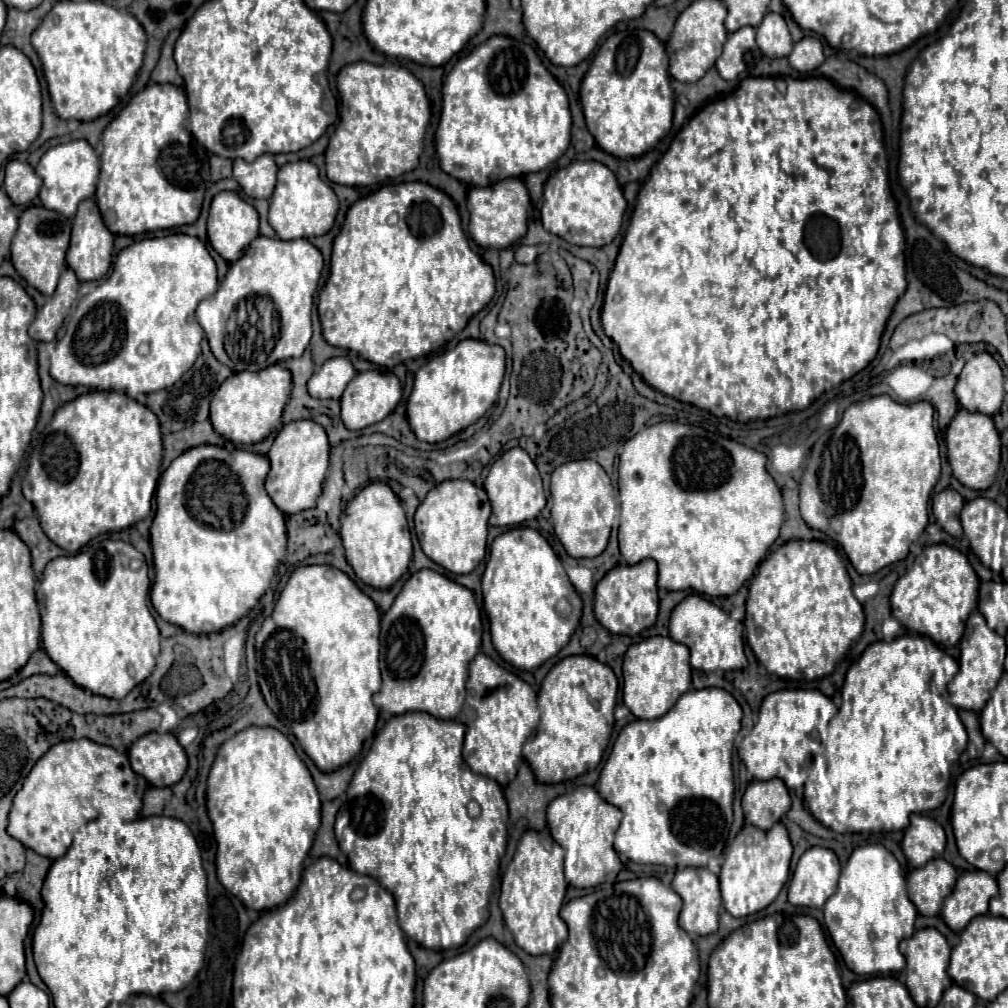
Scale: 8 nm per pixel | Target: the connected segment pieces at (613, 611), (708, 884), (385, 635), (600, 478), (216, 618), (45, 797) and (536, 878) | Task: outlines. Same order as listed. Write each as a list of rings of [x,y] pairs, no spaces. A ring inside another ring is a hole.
[[[643,560],[635,566],[619,564],[609,570],[595,586],[595,618],[609,634],[637,636],[641,630],[651,628],[657,620],[659,594],[657,594],[657,564]]]
[[[685,868],[675,874],[671,888],[683,900],[679,926],[685,932],[699,936],[717,932],[721,894],[715,874],[707,868]]]
[[[419,570],[413,574],[393,606],[381,618],[381,690],[373,696],[377,708],[389,714],[427,712],[439,720],[455,720],[465,702],[465,682],[469,676],[469,662],[481,648],[481,612],[475,604],[473,592],[457,582],[445,578],[435,570]]]
[[[575,460],[561,464],[551,474],[551,518],[557,538],[573,558],[599,556],[609,540],[613,518],[617,514],[617,502],[613,486],[605,470],[595,460]]]
[[[219,446],[189,448],[163,472],[155,494],[157,510],[151,524],[155,568],[151,602],[163,620],[191,634],[219,632],[247,616],[265,594],[287,548],[285,516],[263,488],[267,474],[269,460],[265,456],[245,450],[227,452]]]
[[[87,738],[67,740],[49,748],[25,778],[13,800],[7,832],[25,848],[55,860],[67,852],[73,832],[81,822],[89,822],[99,814],[115,814],[123,822],[137,820],[145,790],[145,780],[129,768],[125,754]]]
[[[547,828],[541,832],[529,830],[519,840],[515,856],[503,874],[499,906],[505,926],[511,930],[517,946],[531,956],[553,954],[567,940],[567,924],[559,916],[567,890],[561,860],[561,846],[549,836]]]

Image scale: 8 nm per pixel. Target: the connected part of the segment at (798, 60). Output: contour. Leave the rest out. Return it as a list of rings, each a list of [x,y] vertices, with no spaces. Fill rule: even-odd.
[[[803,38],[793,46],[793,52],[789,54],[789,64],[793,70],[807,74],[817,70],[825,62],[823,46],[817,38]]]

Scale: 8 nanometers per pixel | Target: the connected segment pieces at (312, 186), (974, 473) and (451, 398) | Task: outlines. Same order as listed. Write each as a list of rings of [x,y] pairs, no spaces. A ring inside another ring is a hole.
[[[309,160],[289,162],[277,172],[277,186],[269,198],[269,224],[281,240],[315,238],[323,236],[333,228],[339,210],[335,192],[319,178],[319,170]]]
[[[961,408],[945,432],[945,442],[947,442],[947,458],[953,468],[953,476],[971,490],[987,490],[997,476],[999,460],[1001,460],[999,432],[993,424],[993,418],[981,412],[967,412]]]
[[[461,340],[453,350],[445,350],[433,356],[427,364],[423,364],[417,370],[413,392],[407,400],[407,420],[415,436],[421,442],[437,444],[477,422],[497,400],[503,374],[505,374],[505,350],[501,346],[489,346],[483,340]]]

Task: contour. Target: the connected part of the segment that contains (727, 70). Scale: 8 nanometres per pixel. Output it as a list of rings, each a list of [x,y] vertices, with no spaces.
[[[745,26],[727,36],[721,58],[715,68],[723,80],[735,80],[761,60],[761,50],[755,44],[755,28]]]

